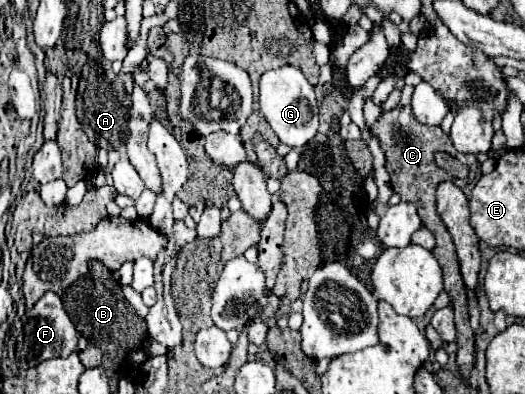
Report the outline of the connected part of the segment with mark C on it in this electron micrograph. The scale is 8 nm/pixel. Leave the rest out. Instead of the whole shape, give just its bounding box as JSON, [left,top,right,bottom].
[371,105,479,377]

